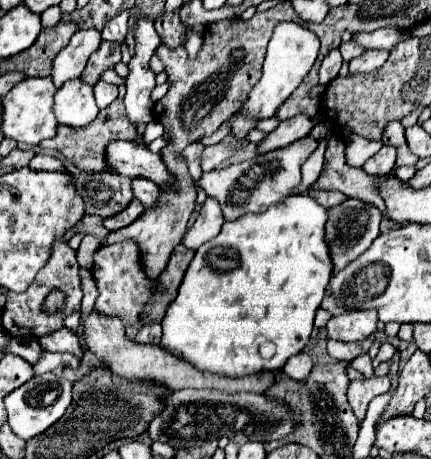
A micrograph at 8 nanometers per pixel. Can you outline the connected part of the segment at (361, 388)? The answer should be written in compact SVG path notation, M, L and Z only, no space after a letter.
M372 376L372 378L362 378L362 380L352 380L350 388L348 388L348 402L350 402L352 410L356 412L356 418L364 420L370 400L378 394L388 392L388 388L390 388L388 376Z

